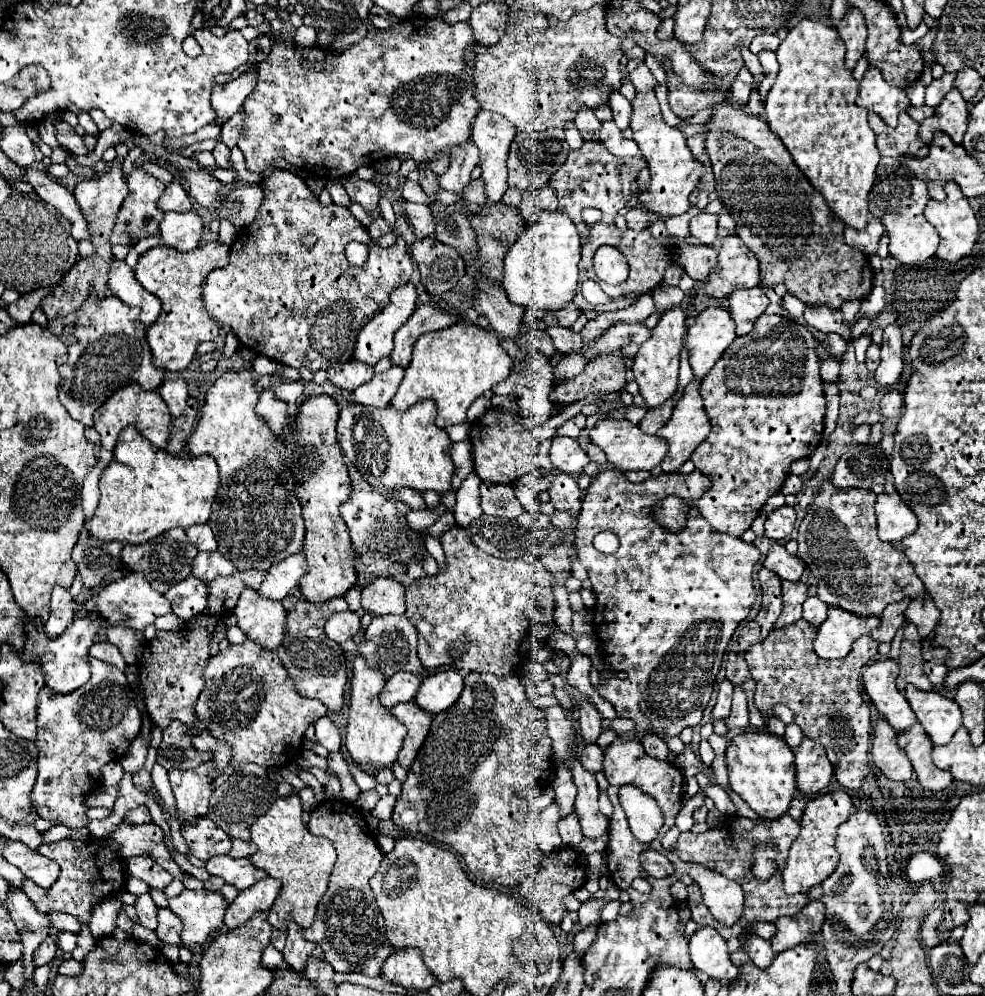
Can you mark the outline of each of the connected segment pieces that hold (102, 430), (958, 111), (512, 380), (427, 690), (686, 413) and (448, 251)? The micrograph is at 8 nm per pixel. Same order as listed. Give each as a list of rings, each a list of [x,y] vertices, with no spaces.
[[[130,383],[122,389],[118,389],[96,413],[94,413],[94,429],[100,433],[102,437],[102,447],[112,451],[114,445],[116,445],[116,439],[118,439],[118,433],[128,427],[128,425],[134,425],[148,441],[152,441],[158,449],[166,449],[166,443],[168,443],[168,433],[170,433],[170,421],[172,417],[168,417],[168,407],[164,405],[164,399],[152,391],[152,393],[146,393],[142,391],[140,385],[136,383]]]
[[[952,89],[942,103],[936,107],[934,117],[926,119],[920,123],[920,131],[918,137],[928,145],[934,137],[936,131],[942,131],[946,135],[950,135],[950,139],[960,145],[962,137],[966,133],[968,127],[968,113],[966,113],[966,101],[962,99],[958,89]]]
[[[534,355],[524,359],[524,365],[518,369],[520,371],[510,373],[506,381],[496,385],[492,393],[516,397],[516,403],[522,409],[524,417],[536,425],[542,425],[550,419],[552,403],[549,393],[554,379],[554,367],[546,357]]]
[[[454,669],[440,671],[422,681],[418,693],[414,695],[414,703],[420,709],[436,715],[442,713],[444,709],[450,709],[458,701],[462,689],[464,689],[464,679],[458,671]]]
[[[694,379],[686,387],[686,393],[676,403],[670,421],[664,425],[664,429],[660,429],[660,433],[656,433],[656,437],[668,443],[668,453],[660,465],[664,473],[676,473],[710,433],[708,415],[704,413],[698,385],[700,381]]]
[[[434,237],[416,241],[412,245],[412,257],[418,263],[422,285],[432,295],[450,291],[466,275],[462,257],[452,247],[440,245]]]

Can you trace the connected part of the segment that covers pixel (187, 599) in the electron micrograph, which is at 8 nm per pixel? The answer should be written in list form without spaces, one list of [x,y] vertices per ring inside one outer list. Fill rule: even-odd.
[[[188,577],[188,579],[172,585],[172,589],[168,589],[164,593],[164,597],[170,601],[172,613],[176,613],[180,619],[186,621],[186,619],[206,611],[206,607],[208,607],[206,589],[208,589],[208,585],[200,585],[200,581],[196,581],[194,577]]]

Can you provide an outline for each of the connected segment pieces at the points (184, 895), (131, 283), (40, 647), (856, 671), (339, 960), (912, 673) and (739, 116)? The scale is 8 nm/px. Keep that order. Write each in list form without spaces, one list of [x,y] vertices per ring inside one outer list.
[[[184,889],[180,895],[170,899],[170,911],[182,921],[182,943],[184,945],[204,945],[208,935],[224,925],[222,917],[226,913],[226,901],[220,893],[206,889]]]
[[[112,259],[108,271],[108,291],[128,305],[142,309],[142,323],[148,327],[160,315],[160,299],[146,291],[134,277],[134,271],[120,259]]]
[[[86,615],[86,617],[78,617],[74,619],[74,623],[60,635],[56,637],[56,641],[48,641],[48,637],[44,637],[42,629],[30,629],[26,633],[26,643],[24,643],[24,661],[40,661],[42,673],[44,673],[44,685],[52,691],[52,693],[72,693],[74,689],[82,687],[88,677],[90,677],[90,669],[88,669],[88,649],[94,643],[94,637],[98,635],[98,631],[102,629],[102,623],[98,617]]]
[[[800,619],[792,625],[786,625],[784,629],[772,629],[772,633],[762,643],[756,643],[746,651],[748,669],[752,673],[752,679],[756,681],[754,703],[756,703],[756,709],[760,711],[772,711],[772,707],[778,703],[788,705],[788,709],[794,713],[794,723],[800,725],[802,733],[806,737],[812,737],[814,741],[820,741],[820,745],[824,745],[828,759],[834,765],[836,781],[850,791],[858,791],[864,777],[870,771],[868,749],[870,749],[870,727],[872,727],[870,707],[868,707],[870,703],[864,697],[864,687],[860,677],[862,677],[862,669],[876,659],[878,641],[864,635],[860,637],[860,641],[854,641],[854,647],[848,653],[848,657],[828,661],[828,659],[820,659],[814,653],[812,649],[814,639],[816,639],[816,629],[812,629],[812,625],[806,625],[804,619]]]
[[[322,801],[312,811],[308,831],[328,839],[336,853],[336,865],[330,873],[328,891],[318,903],[314,925],[304,931],[304,939],[322,947],[324,961],[336,973],[362,973],[366,977],[380,975],[380,967],[392,949],[384,943],[384,919],[372,897],[370,879],[374,877],[384,853],[372,837],[364,815],[346,801]]]
[[[906,625],[904,629],[904,639],[902,639],[902,649],[898,657],[900,665],[900,675],[898,675],[898,689],[902,691],[908,683],[912,683],[916,689],[928,691],[932,683],[922,671],[922,655],[920,655],[920,635],[916,625]]]
[[[730,101],[714,105],[716,115],[706,123],[710,131],[706,133],[706,149],[716,177],[716,193],[726,203],[730,215],[736,219],[736,233],[756,253],[760,261],[762,279],[768,287],[784,283],[786,289],[796,295],[806,305],[828,305],[838,309],[844,301],[862,299],[872,289],[872,269],[862,253],[856,253],[844,241],[844,225],[838,221],[828,221],[828,207],[824,199],[806,177],[796,169],[788,149],[782,141],[768,129],[768,125],[754,115],[746,115],[744,109],[732,109]]]

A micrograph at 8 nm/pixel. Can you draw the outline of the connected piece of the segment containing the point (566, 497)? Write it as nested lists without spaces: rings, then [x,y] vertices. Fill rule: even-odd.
[[[556,471],[552,475],[552,487],[548,493],[550,493],[550,501],[552,501],[556,511],[566,511],[572,517],[580,515],[582,491],[570,475],[566,475],[566,473],[562,475],[560,471]]]

